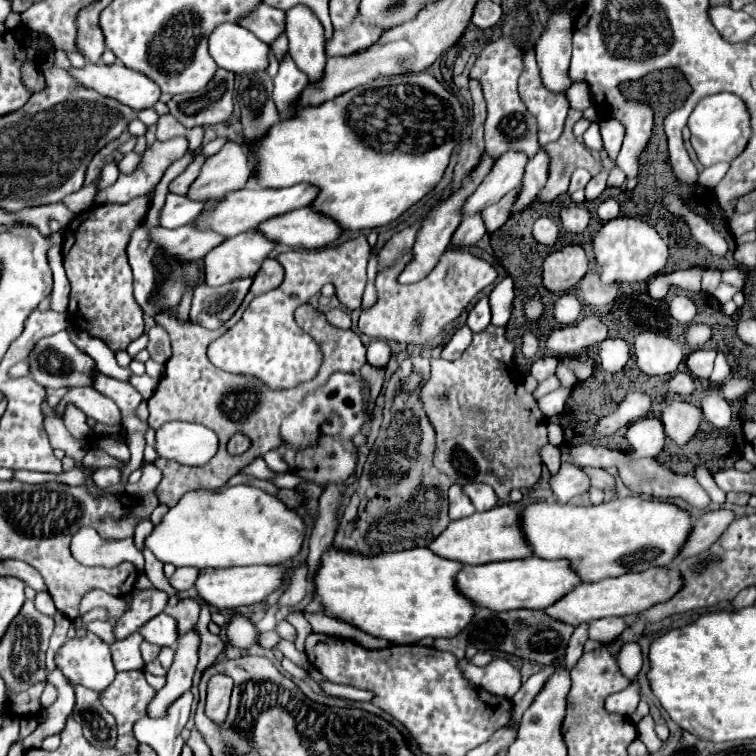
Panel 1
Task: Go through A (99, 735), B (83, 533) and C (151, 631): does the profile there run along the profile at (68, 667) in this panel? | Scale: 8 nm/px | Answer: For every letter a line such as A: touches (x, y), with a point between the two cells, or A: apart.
A: touches (87, 688)
B: apart
C: apart

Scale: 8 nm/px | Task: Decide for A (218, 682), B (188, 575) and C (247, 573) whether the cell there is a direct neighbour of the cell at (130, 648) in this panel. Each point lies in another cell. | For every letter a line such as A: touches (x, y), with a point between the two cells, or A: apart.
A: apart
B: apart
C: apart

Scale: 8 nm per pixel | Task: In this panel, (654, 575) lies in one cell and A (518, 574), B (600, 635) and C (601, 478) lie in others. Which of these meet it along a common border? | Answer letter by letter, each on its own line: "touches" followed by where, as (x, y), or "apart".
A: touches (562, 595)
B: touches (605, 617)
C: apart

